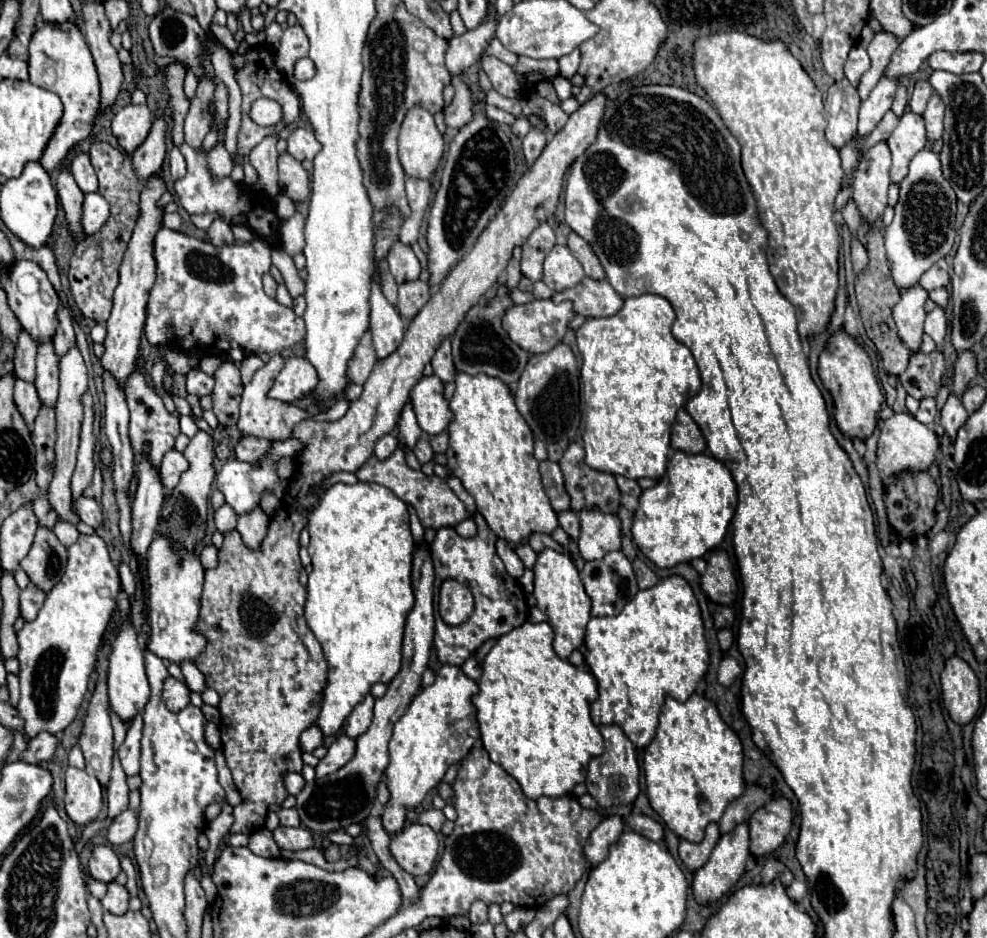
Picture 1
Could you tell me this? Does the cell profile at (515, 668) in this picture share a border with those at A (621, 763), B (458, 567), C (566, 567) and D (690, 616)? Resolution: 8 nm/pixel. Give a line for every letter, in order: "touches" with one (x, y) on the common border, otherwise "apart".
A: touches (596, 756)
B: touches (511, 629)
C: touches (552, 642)
D: touches (595, 699)

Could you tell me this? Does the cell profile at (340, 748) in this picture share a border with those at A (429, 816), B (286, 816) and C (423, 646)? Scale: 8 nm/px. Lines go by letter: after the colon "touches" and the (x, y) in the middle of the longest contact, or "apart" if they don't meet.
A: apart
B: apart
C: touches (343, 765)

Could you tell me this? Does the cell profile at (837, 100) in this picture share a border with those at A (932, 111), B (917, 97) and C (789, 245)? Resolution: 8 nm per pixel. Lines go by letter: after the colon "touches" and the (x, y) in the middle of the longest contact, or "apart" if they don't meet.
A: apart
B: apart
C: touches (825, 127)

